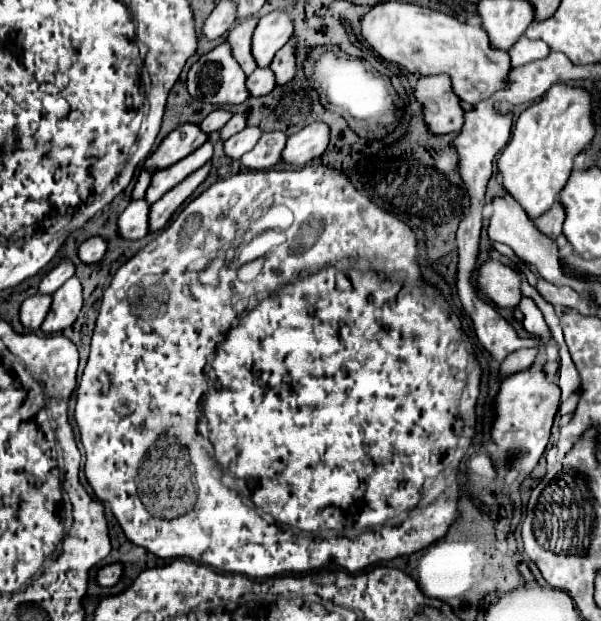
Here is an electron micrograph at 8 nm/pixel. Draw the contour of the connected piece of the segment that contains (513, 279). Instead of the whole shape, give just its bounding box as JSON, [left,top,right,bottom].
[477,259,521,307]

